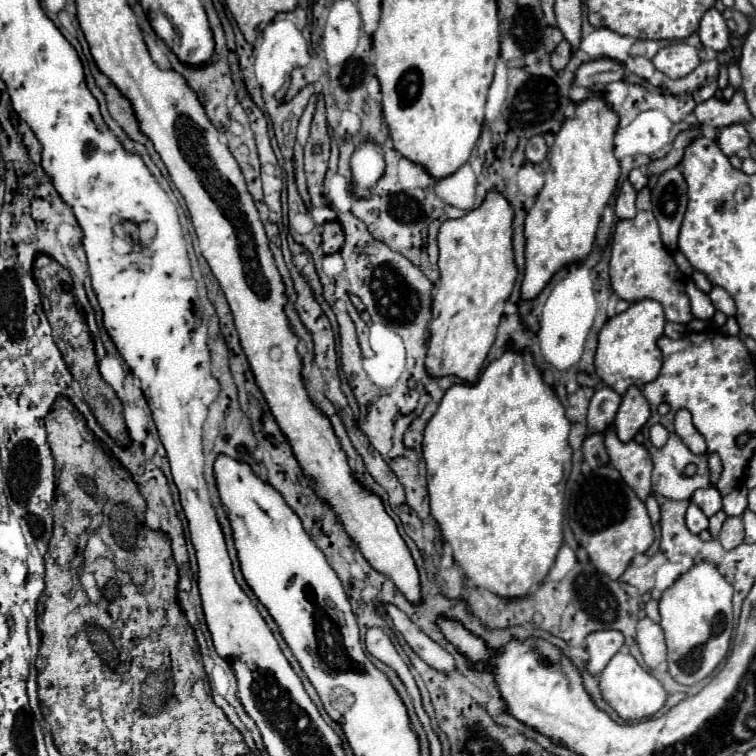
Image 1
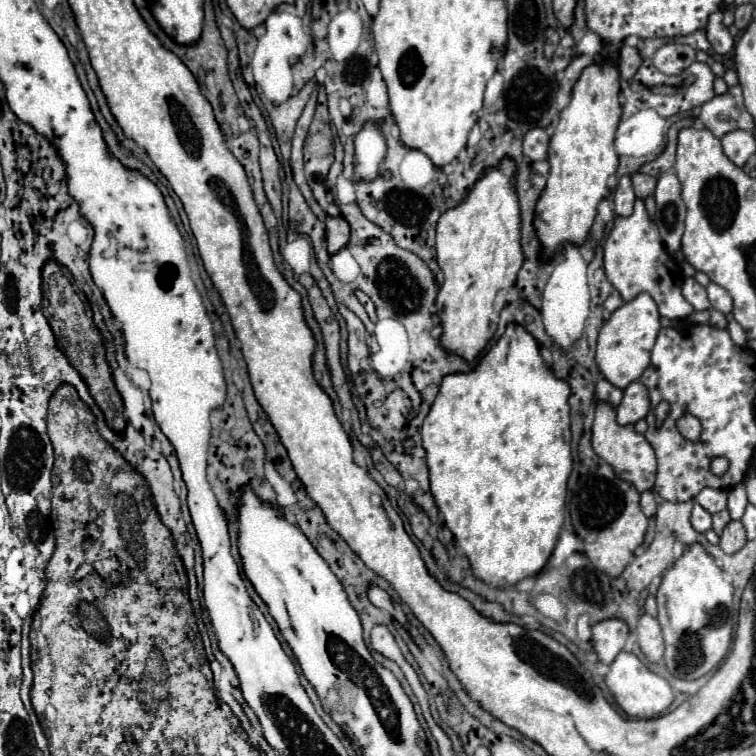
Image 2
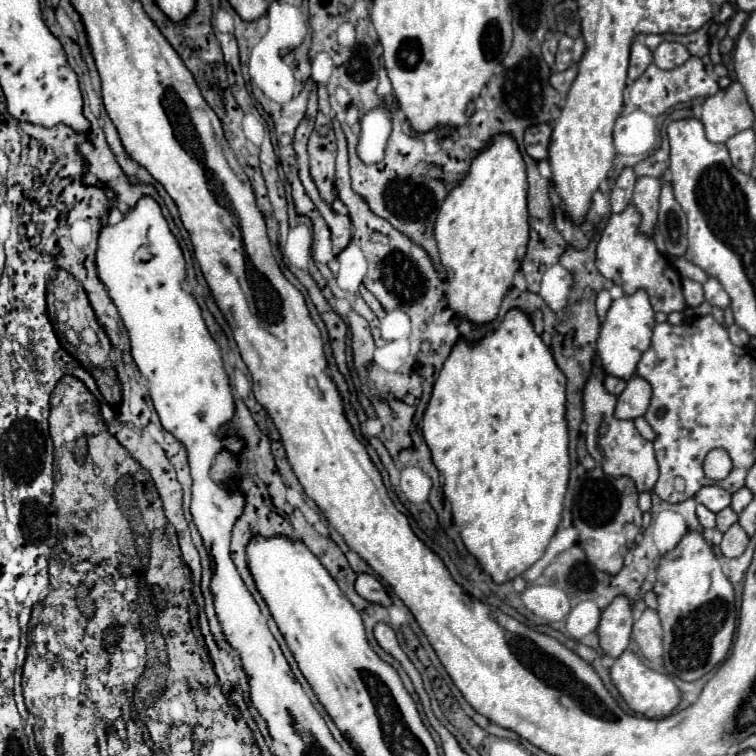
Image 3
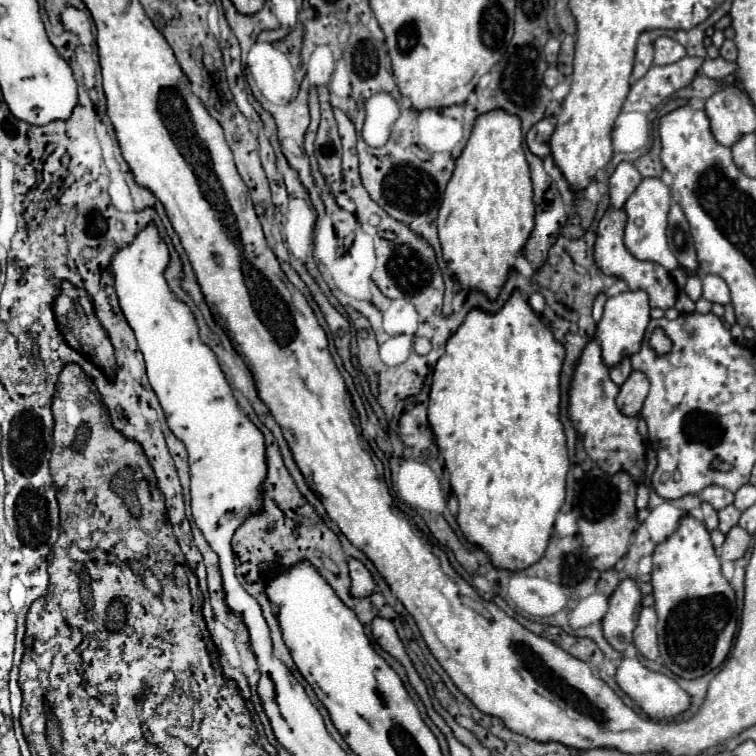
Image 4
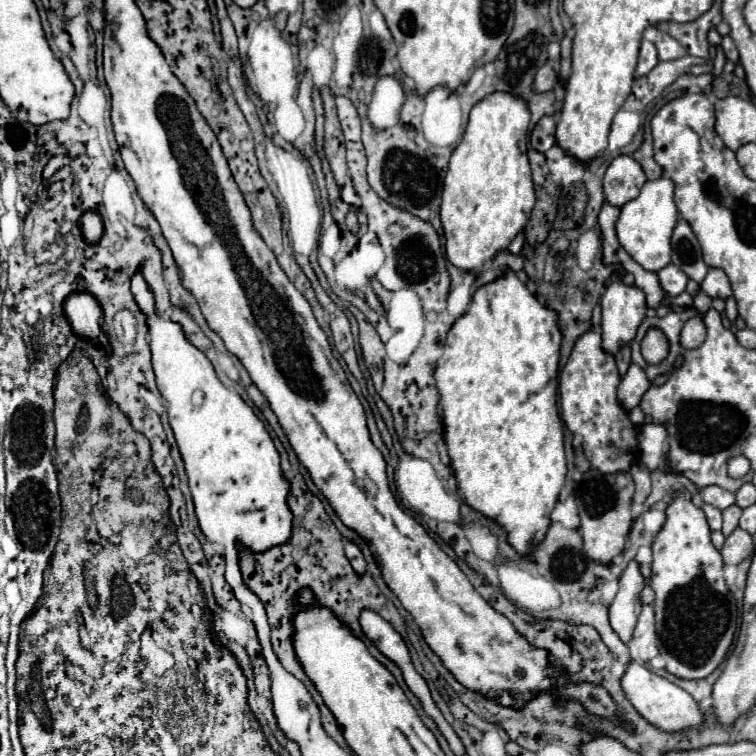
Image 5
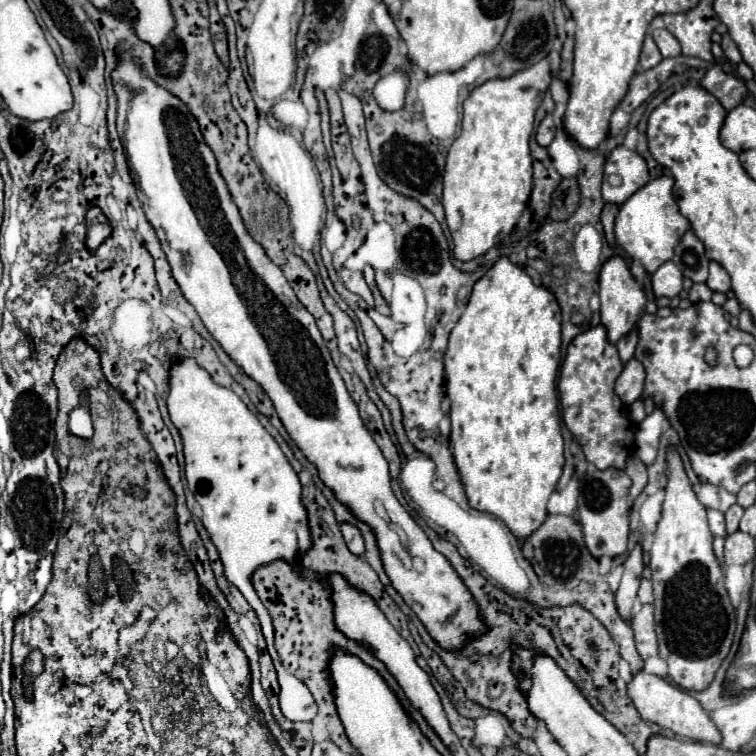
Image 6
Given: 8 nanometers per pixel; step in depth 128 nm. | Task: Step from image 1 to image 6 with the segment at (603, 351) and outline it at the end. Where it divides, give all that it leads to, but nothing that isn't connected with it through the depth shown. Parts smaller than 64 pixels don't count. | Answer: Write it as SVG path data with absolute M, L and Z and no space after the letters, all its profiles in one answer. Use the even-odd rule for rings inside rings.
M612 256L602 264L598 284L600 284L598 296L600 296L601 324L608 330L608 340L612 344L616 344L620 336L628 334L636 326L638 316L642 314L644 304L646 304L646 294L638 286L638 282L634 280L634 276L630 274L630 268L628 268L626 260L620 258L620 256Z

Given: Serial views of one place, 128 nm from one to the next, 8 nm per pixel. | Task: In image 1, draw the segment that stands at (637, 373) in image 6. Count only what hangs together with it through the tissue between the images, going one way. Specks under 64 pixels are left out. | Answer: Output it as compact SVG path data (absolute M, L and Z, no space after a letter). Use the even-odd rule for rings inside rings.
M636 386L628 388L628 392L622 396L622 404L614 418L618 438L622 442L632 440L634 434L646 424L648 418L650 418L650 404L644 398L642 390Z

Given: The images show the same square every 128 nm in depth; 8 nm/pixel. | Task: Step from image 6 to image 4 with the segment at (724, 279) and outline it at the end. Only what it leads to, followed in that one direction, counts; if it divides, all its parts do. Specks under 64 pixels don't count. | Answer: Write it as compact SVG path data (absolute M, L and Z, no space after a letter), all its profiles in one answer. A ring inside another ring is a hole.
M706 274L702 278L702 288L704 288L704 298L710 302L718 302L718 304L728 304L730 302L730 290L728 284L716 276L716 274Z

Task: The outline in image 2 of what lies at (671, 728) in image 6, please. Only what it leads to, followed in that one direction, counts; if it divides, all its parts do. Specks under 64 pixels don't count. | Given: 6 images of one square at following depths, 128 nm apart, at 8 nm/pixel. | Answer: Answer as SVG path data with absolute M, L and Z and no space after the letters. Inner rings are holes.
M620 652L616 656L616 660L610 664L610 672L606 674L606 686L614 694L618 706L632 718L654 718L668 710L674 700L674 690L668 680L648 670L632 652Z

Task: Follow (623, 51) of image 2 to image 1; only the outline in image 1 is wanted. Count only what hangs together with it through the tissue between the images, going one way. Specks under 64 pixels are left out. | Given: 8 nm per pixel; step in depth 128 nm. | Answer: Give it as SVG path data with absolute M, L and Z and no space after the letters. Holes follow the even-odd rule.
M598 58L598 60L590 60L584 62L574 76L574 86L584 86L588 90L596 90L596 88L604 88L606 84L614 82L614 80L622 80L624 78L624 64L612 58Z

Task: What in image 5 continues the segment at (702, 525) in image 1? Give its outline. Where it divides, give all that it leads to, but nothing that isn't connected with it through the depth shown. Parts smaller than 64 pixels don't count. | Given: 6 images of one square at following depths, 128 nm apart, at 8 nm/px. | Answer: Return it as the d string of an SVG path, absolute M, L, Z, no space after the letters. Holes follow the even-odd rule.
M704 504L702 510L706 512L706 518L708 518L708 524L710 524L710 530L720 530L722 528L722 512L710 504Z

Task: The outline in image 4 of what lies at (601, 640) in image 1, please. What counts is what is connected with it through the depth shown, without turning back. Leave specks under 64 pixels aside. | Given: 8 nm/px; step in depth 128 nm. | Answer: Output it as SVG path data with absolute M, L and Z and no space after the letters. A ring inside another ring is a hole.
M626 578L618 584L618 588L610 596L610 608L602 620L606 640L618 650L624 652L632 642L632 630L636 626L642 592L634 578Z

